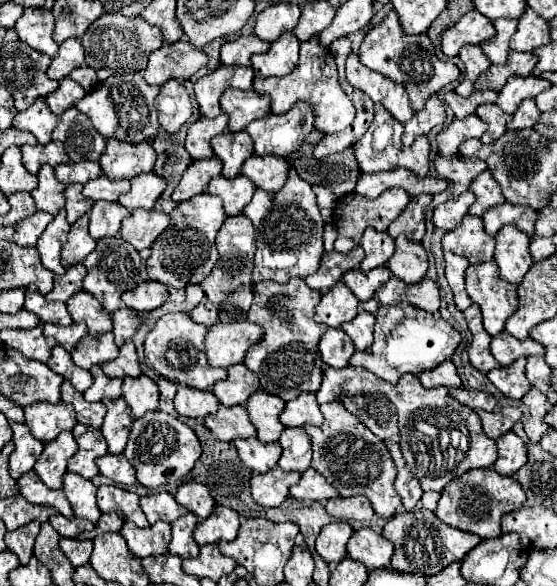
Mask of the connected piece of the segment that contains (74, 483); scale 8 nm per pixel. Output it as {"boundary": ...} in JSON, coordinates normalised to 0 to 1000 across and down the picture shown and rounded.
{"boundary":[[[118,805],[115,809],[115,843],[122,857],[129,860],[136,884],[151,884],[169,894],[180,887],[183,874],[172,863],[172,829],[162,819],[140,809]]]}

